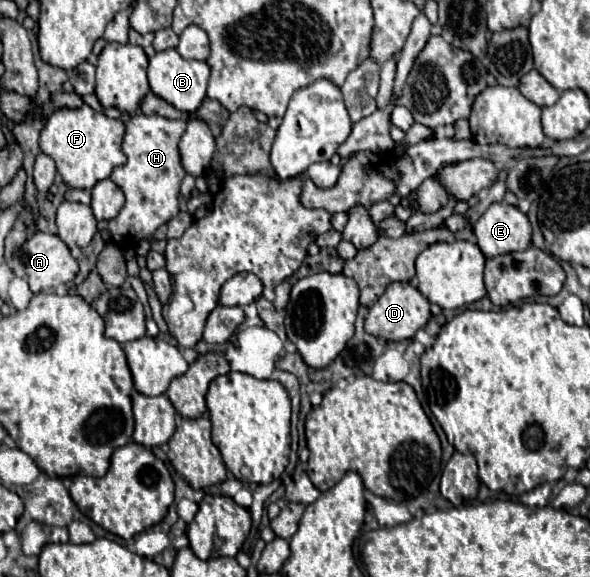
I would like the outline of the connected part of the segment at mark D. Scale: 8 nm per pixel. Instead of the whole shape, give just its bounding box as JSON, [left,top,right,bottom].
[366,282,430,342]

